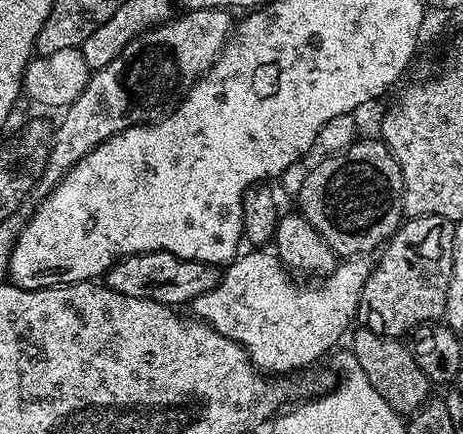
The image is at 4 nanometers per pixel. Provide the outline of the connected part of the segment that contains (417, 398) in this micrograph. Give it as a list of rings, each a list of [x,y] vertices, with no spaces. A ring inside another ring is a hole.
[[[359,328],[355,334],[354,361],[365,372],[369,384],[381,392],[383,399],[400,415],[410,416],[419,409],[419,405],[426,402],[432,393],[432,383],[427,381],[425,372],[417,364],[414,353],[403,347],[402,341],[394,338],[385,338],[382,334],[374,334],[366,328]]]

